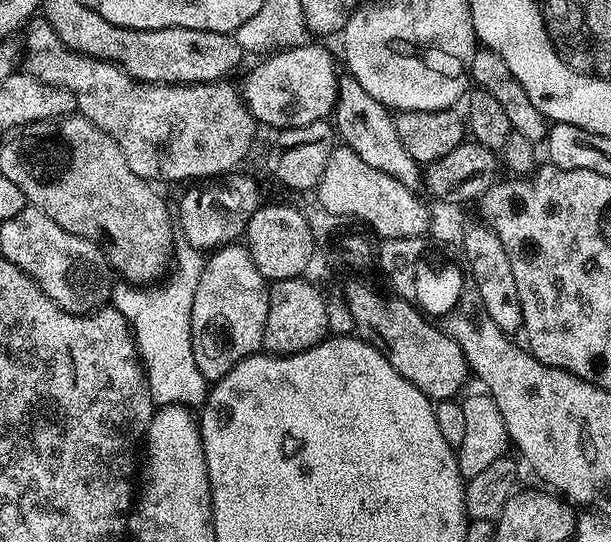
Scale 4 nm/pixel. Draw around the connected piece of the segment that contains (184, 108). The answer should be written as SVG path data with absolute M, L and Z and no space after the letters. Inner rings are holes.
M33 18L26 25L26 33L28 32L28 48L24 64L28 75L38 78L47 84L57 84L66 90L70 90L70 94L74 94L76 99L76 107L79 115L84 116L90 122L94 122L94 126L98 126L98 130L102 130L106 134L110 134L110 138L114 138L114 142L118 142L118 146L122 150L122 154L126 154L126 163L130 165L130 170L134 170L134 174L138 174L138 178L149 182L157 182L156 180L192 180L188 182L204 182L209 178L223 178L229 174L235 173L236 168L248 156L248 151L252 148L252 139L256 136L258 125L256 119L248 112L248 108L243 104L241 95L236 92L230 82L213 82L210 84L148 84L145 80L136 80L129 72L117 64L111 64L105 60L99 60L93 56L87 56L81 52L70 50L62 42L62 38L58 38L58 34L54 34L54 30L49 26L48 21L43 18Z

